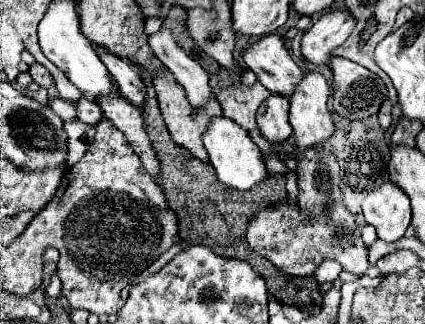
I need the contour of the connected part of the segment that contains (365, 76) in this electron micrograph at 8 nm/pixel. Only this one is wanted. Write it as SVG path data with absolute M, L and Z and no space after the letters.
M333 57L329 67L333 71L335 113L351 121L377 115L381 101L387 99L387 87L381 77L343 57Z

